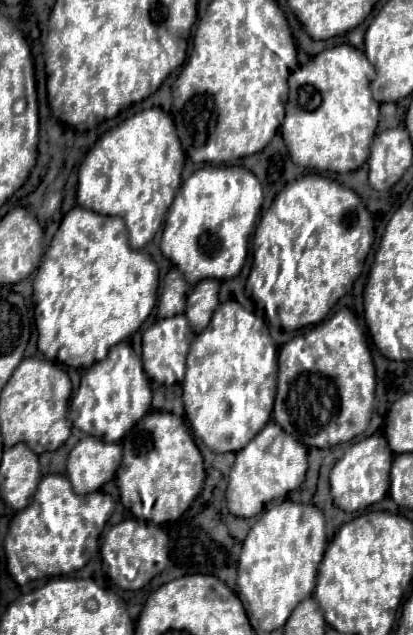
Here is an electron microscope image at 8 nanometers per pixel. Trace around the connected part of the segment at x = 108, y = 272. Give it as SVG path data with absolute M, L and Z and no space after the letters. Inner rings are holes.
M79 206L73 208L69 214L65 214L33 280L38 349L45 354L47 360L55 358L65 366L89 368L93 362L103 360L111 346L139 330L157 302L157 286L157 264L149 254L129 246L127 228L121 218L101 216Z

